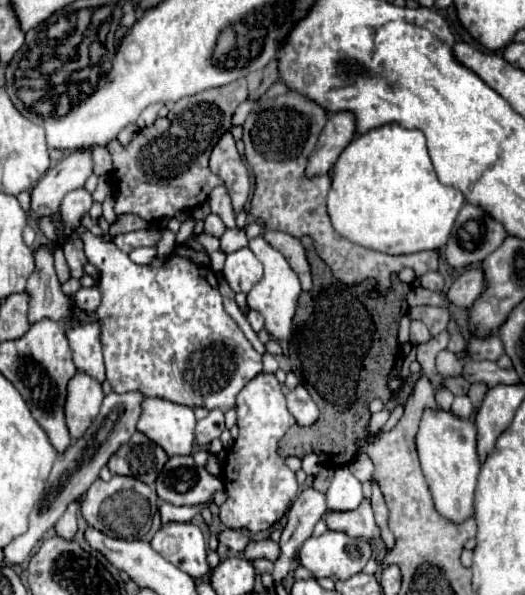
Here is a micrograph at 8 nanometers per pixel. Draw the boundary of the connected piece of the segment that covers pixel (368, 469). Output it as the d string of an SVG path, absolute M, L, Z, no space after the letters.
M359 455L355 459L355 475L357 477L371 477L373 479L373 463L371 463L369 457Z

